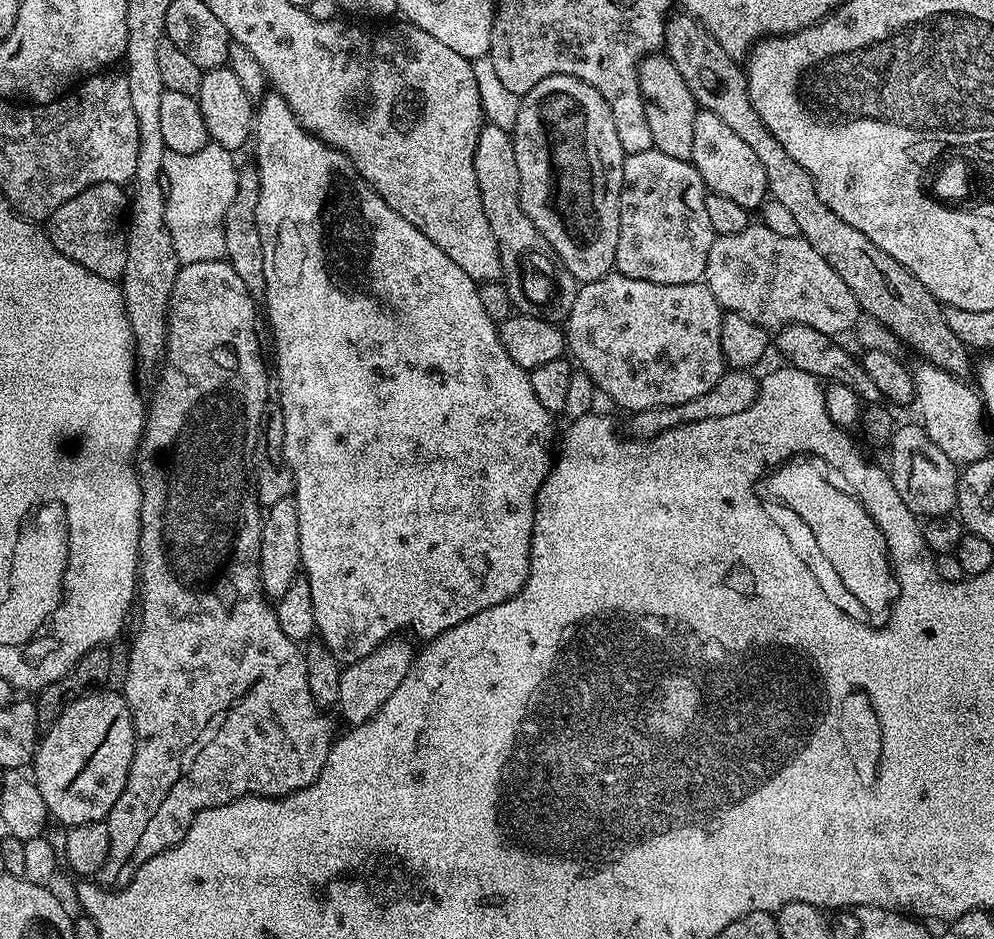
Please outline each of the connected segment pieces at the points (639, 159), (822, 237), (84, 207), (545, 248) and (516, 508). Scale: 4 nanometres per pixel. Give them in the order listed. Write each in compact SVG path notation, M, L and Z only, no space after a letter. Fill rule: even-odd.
M654 147L642 150L642 154L625 155L615 271L626 278L638 278L642 282L697 283L706 270L710 246L717 238L714 226L710 226L710 214L706 214L708 195L702 174L698 174L691 160L670 158L670 154L662 154Z
M687 14L669 15L664 23L664 48L666 55L672 59L674 66L678 66L678 74L690 86L690 94L694 94L697 105L701 109L718 114L754 154L758 154L758 162L762 162L762 170L766 170L766 182L771 199L782 202L790 210L790 215L798 222L800 235L834 270L838 276L850 286L856 301L860 304L860 311L865 317L875 323L884 325L897 341L909 344L927 363L938 366L950 374L961 378L967 377L973 371L973 361L968 361L969 349L963 339L956 335L956 329L948 324L945 309L940 301L906 270L886 250L874 246L862 230L854 230L850 222L842 222L830 206L816 193L816 185L812 183L812 176L786 150L774 134L762 122L758 110L750 102L748 93L748 78L745 69L733 56L726 54L722 46L712 37L704 27Z
M102 182L82 190L70 202L62 202L46 221L50 242L66 258L86 266L98 278L119 281L126 270L126 209L130 200L125 189L114 182Z
M485 123L478 134L478 146L474 150L474 170L478 178L478 190L482 198L482 206L486 210L486 218L490 222L490 230L494 230L494 238L500 247L500 257L502 258L502 283L507 288L512 299L513 309L517 313L525 316L537 316L543 320L549 320L551 324L560 324L567 321L570 310L574 306L574 298L578 282L566 270L562 258L542 238L538 226L526 218L526 214L520 205L520 179L518 178L518 158L514 158L514 142L512 141L512 132L506 129L500 129L498 126Z
M268 94L268 95L265 95L265 97L264 97L264 99L263 99L263 100L261 100L261 101L259 101L259 104L258 104L258 111L257 111L257 112L256 112L256 113L255 113L255 116L254 116L254 145L255 145L255 144L256 144L256 161L254 161L254 164L255 164L255 167L256 167L256 168L257 168L257 169L258 169L258 171L259 171L259 174L260 174L260 197L259 197L259 198L258 198L258 210L257 210L257 211L256 211L256 221L257 221L257 222L258 222L258 230L259 230L259 231L260 231L260 233L261 233L261 234L262 234L262 250L263 250L263 251L264 251L264 257L265 257L265 258L266 258L266 290L265 290L265 291L264 291L264 294L263 294L263 297L262 297L262 304L263 304L263 303L264 303L264 304L265 304L265 306L266 306L266 307L268 307L268 322L269 322L269 324L270 324L270 325L271 325L271 326L272 326L272 334L273 334L273 336L274 336L274 337L275 337L275 338L276 338L276 372L275 372L275 368L274 368L274 376L275 376L275 379L276 379L276 376L277 376L277 378L278 378L278 379L280 379L280 397L278 397L278 403L279 403L279 405L280 405L280 409L281 409L281 410L282 410L282 414L283 414L283 415L284 415L284 417L285 417L285 418L286 418L286 442L285 442L285 443L284 443L284 453L285 453L285 454L286 454L286 462L287 462L287 463L288 463L288 465L289 465L289 466L290 466L290 470L291 470L291 471L292 471L292 477L293 477L293 478L294 478L294 482L295 482L295 483L296 483L296 486L295 486L295 489L294 489L294 499L295 499L295 502L296 502L296 505L297 505L297 506L298 506L298 542L299 542L299 543L300 543L300 563L301 563L301 565L302 565L302 572L303 572L303 575L304 575L304 576L305 576L305 577L306 577L306 579L307 579L307 582L308 582L308 585L309 585L309 586L310 586L310 598L314 598L314 622L315 622L315 623L316 623L316 631L317 631L317 633L318 633L318 636L319 636L319 639L320 639L320 640L321 640L321 641L322 641L322 642L323 642L323 644L325 644L325 645L326 645L326 647L328 647L328 649L329 649L329 650L330 650L330 654L334 654L334 658L335 658L335 659L336 659L336 660L338 660L338 661L340 661L340 663L341 663L341 665L344 665L344 666L347 666L347 665L350 665L350 664L353 664L353 663L354 663L354 662L358 662L358 661L359 661L359 660L361 660L361 659L362 659L362 658L366 658L366 654L370 654L370 653L371 653L371 652L372 652L372 651L373 651L373 650L375 650L375 648L376 648L376 647L377 647L377 646L378 646L378 645L380 645L380 644L385 644L385 643L386 643L386 642L387 642L387 641L388 641L388 640L391 640L391 639L393 639L393 637L395 637L395 636L396 636L396 635L397 635L397 634L404 634L404 631L406 631L406 630L407 630L407 628L412 628L412 632L413 632L413 634L414 634L414 635L416 635L416 636L421 636L421 638L422 638L422 639L421 639L421 641L424 641L424 642L427 642L427 641L430 641L430 640L433 640L433 639L434 639L434 638L435 638L435 636L441 636L441 635L442 635L442 634L443 634L443 632L445 632L445 631L446 631L446 630L450 630L450 629L451 629L451 628L453 628L453 627L454 627L454 626L458 626L458 625L459 625L459 624L461 624L461 623L462 623L462 622L466 622L466 621L467 621L467 620L469 620L469 619L470 619L470 618L474 618L474 617L475 617L475 616L476 616L476 615L477 615L477 614L479 614L479 613L480 613L480 612L481 612L481 611L482 611L482 610L486 610L486 609L487 609L487 608L493 608L493 607L494 607L494 606L498 606L498 605L499 605L499 604L501 604L501 603L502 603L502 602L506 602L506 601L507 601L507 600L512 600L512 599L514 599L514 598L515 598L515 597L516 597L516 595L517 595L517 594L518 594L518 593L520 593L520 592L521 592L521 590L522 590L522 589L524 589L524 584L525 584L525 582L527 582L527 580L528 580L528 571L529 571L529 570L530 570L530 558L531 558L531 557L532 557L532 531L533 531L533 530L534 530L534 518L535 518L535 517L536 517L536 495L537 495L537 494L539 494L539 492L540 492L540 488L541 488L541 486L543 486L543 485L544 485L544 479L545 479L545 478L546 478L546 477L547 477L547 476L548 476L548 469L549 469L549 468L551 468L551 467L552 467L552 465L553 465L553 463L554 463L554 444L553 444L553 448L552 448L552 439L554 439L554 438L555 438L555 436L556 436L556 424L555 424L555 422L554 422L554 421L552 421L552 420L555 420L555 419L554 419L554 416L553 416L553 413L550 413L550 412L548 412L548 411L547 411L547 410L546 410L546 406L542 406L542 402L538 402L538 397L537 397L537 395L535 395L535 394L534 394L534 386L533 386L533 385L532 385L532 378L531 378L531 375L529 375L529 373L528 373L528 372L527 372L527 371L525 371L525 369L523 369L523 368L519 368L519 366L517 366L517 365L516 365L516 363L514 363L514 361L512 361L512 360L511 360L511 358L509 358L509 357L508 357L508 354L507 354L507 352L506 352L506 350L505 350L505 349L504 349L504 347L503 347L503 346L502 346L502 342L501 342L501 341L500 341L500 333L499 333L499 331L498 331L498 324L497 324L497 321L495 321L495 320L492 320L492 319L491 319L491 318L490 318L490 314L486 314L486 309L485 309L485 307L483 307L483 306L482 306L482 298L481 298L481 297L480 297L480 289L479 289L479 287L478 287L478 284L477 284L477 281L475 281L475 280L472 280L472 279L471 279L471 278L470 278L470 274L466 274L466 270L462 270L462 266L457 266L457 265L456 265L456 263L455 263L455 262L453 262L453 260L451 260L451 259L450 259L450 257L448 257L448 256L447 256L447 255L446 255L446 254L442 254L442 250L438 250L438 246L434 246L434 242L430 242L430 238L426 238L426 234L422 234L422 230L418 230L418 226L414 226L414 225L413 225L413 224L411 224L411 223L410 223L410 222L406 222L406 218L402 218L402 214L398 214L398 213L397 213L397 212L395 212L395 211L394 211L394 210L390 210L390 206L386 206L386 202L385 202L385 201L384 201L384 199L382 199L382 198L381 198L381 196L380 196L380 195L379 195L379 194L377 194L377 193L376 193L376 191L375 191L375 190L373 190L373 189L372 189L372 187L370 187L370 185L368 185L368 184L367 184L367 182L366 182L366 181L364 181L364 180L363 180L363 178L361 178L361 176L359 176L359 174L358 174L358 173L357 173L357 172L356 172L356 167L354 167L354 166L353 166L353 164L352 164L352 163L351 163L351 162L350 162L350 158L349 158L349 157L348 157L348 155L347 155L347 154L346 154L346 153L345 153L345 152L339 152L339 151L338 151L338 149L337 149L337 148L332 148L332 147L331 147L331 146L329 146L329 145L328 145L328 144L326 144L326 143L324 143L324 141L323 141L323 140L318 140L318 139L316 139L316 137L315 137L315 136L313 136L313 135L312 135L312 133L311 133L311 132L307 132L307 131L306 131L306 130L305 130L305 129L304 129L304 127L302 127L302 126L301 126L301 124L300 124L300 123L299 123L299 122L297 122L297 120L296 120L296 116L295 116L295 115L294 115L294 114L293 114L293 112L292 112L292 111L291 111L291 110L290 110L290 106L289 106L289 105L288 105L288 103L286 103L286 101L284 101L284 99L283 99L283 98L281 98L281 97L280 97L280 96L278 96L278 95L275 95L275 94Z

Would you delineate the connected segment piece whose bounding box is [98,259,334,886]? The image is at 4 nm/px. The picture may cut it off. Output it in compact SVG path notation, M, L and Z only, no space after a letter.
M227 259L215 260L214 262L190 262L181 267L180 273L176 275L174 282L174 290L170 298L170 306L168 307L168 337L166 338L166 350L164 351L164 362L159 369L160 385L156 388L156 397L153 398L152 404L147 405L146 419L144 422L144 435L140 437L140 447L138 449L138 475L140 478L140 562L138 565L138 608L140 604L140 629L136 632L136 637L132 640L132 650L128 658L128 673L124 676L124 688L122 687L122 695L125 702L128 703L128 709L132 715L132 725L136 731L136 745L134 746L134 754L132 755L132 765L128 771L126 778L126 786L124 792L118 798L118 802L114 802L114 806L108 811L106 823L108 825L108 833L110 834L110 850L108 857L98 873L98 880L104 886L123 886L132 880L132 875L138 871L146 862L150 862L150 858L154 858L158 854L162 854L168 848L172 848L178 842L182 842L182 838L186 834L186 830L190 830L190 826L194 822L194 818L204 808L213 808L214 806L222 806L230 800L241 800L244 796L259 794L261 796L270 796L279 798L288 796L292 792L297 792L300 788L308 788L314 782L314 778L318 778L318 774L322 774L322 766L326 766L326 758L330 754L334 743L334 735L332 736L332 720L331 715L325 714L322 709L314 702L314 698L310 694L310 682L306 678L306 662L304 661L304 653L301 645L295 640L286 638L286 634L282 634L282 626L278 626L278 618L276 617L276 609L270 603L269 597L264 595L264 587L260 584L260 539L262 538L262 505L260 499L256 497L256 481L254 479L254 453L256 450L256 442L260 435L260 416L264 412L270 402L268 396L268 376L270 380L270 372L264 369L264 356L260 353L260 332L256 329L256 304L257 301L250 294L250 290L246 290L246 282L242 282L242 278L238 278L234 266L230 266Z

